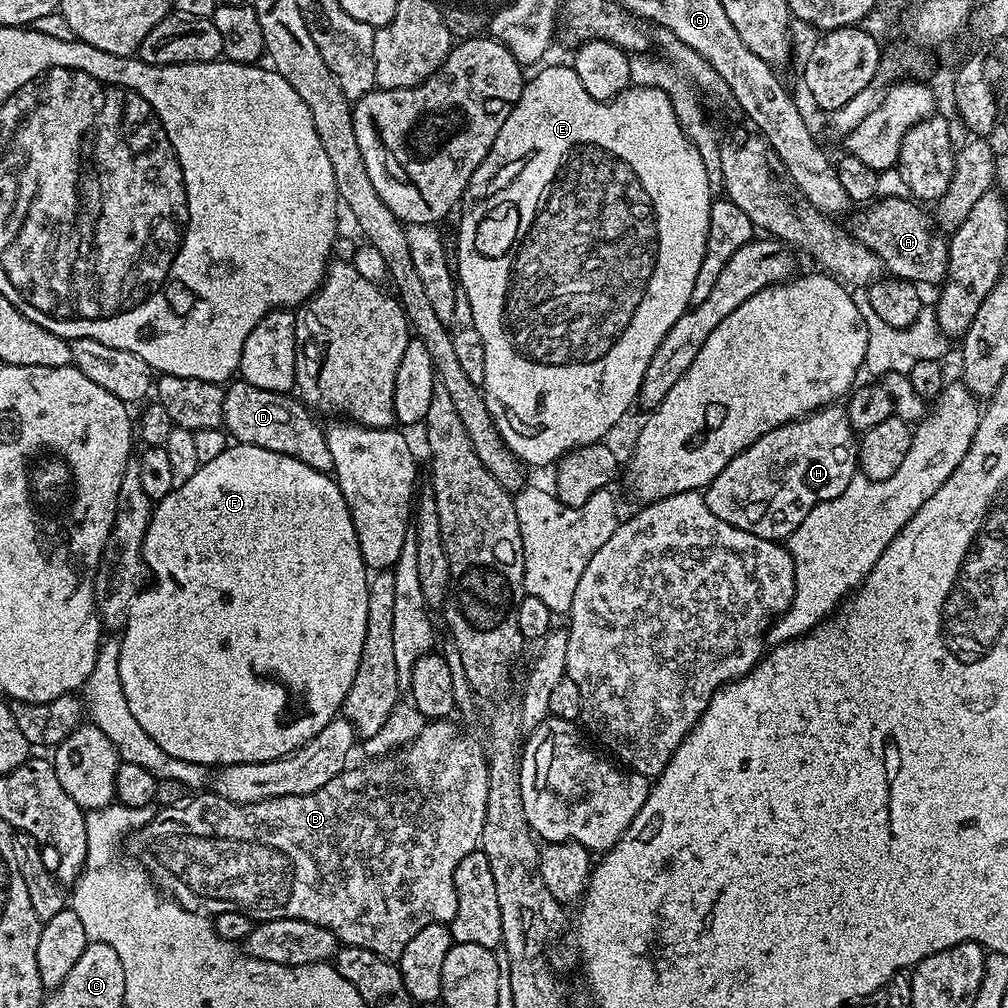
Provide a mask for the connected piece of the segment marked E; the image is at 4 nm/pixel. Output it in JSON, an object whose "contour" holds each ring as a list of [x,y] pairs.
{"contour":[[[571,66],[565,68],[541,67],[536,77],[529,79],[524,85],[522,94],[510,110],[510,118],[502,122],[502,130],[498,130],[498,138],[494,138],[494,146],[486,158],[482,158],[482,166],[474,170],[474,174],[468,183],[468,189],[464,192],[462,209],[464,213],[460,216],[460,233],[456,236],[456,252],[454,248],[454,272],[458,277],[459,287],[466,294],[470,302],[470,310],[474,314],[474,326],[478,326],[478,334],[482,334],[482,342],[486,350],[486,378],[482,385],[484,401],[490,410],[490,414],[496,423],[496,429],[500,431],[501,438],[506,442],[510,451],[525,465],[540,468],[543,464],[555,465],[568,452],[575,448],[581,448],[587,444],[599,444],[605,439],[604,435],[631,410],[632,404],[637,403],[642,386],[642,378],[646,374],[646,366],[650,366],[650,358],[654,358],[654,350],[658,350],[658,342],[666,338],[666,330],[682,318],[692,304],[692,291],[694,290],[694,278],[698,278],[698,270],[702,266],[702,258],[706,254],[706,242],[708,241],[708,227],[710,226],[710,206],[714,199],[714,193],[710,190],[710,182],[706,178],[706,162],[702,162],[702,154],[686,138],[682,126],[676,117],[676,111],[672,100],[660,88],[641,88],[630,86],[620,95],[610,101],[595,100],[586,94],[586,86],[582,86],[582,78],[578,78],[576,69]]]}

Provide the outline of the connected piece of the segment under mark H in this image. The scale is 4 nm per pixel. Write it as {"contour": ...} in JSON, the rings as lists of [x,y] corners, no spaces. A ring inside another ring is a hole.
{"contour":[[[829,406],[819,408],[800,420],[793,420],[791,424],[778,426],[770,430],[770,434],[762,434],[758,442],[739,452],[727,464],[722,474],[703,489],[702,495],[706,506],[710,506],[710,514],[722,518],[722,522],[730,522],[730,526],[738,526],[738,530],[746,530],[746,534],[754,534],[758,538],[784,542],[794,530],[798,530],[802,518],[806,518],[814,506],[838,498],[838,494],[850,486],[857,472],[857,433],[852,431],[848,413],[843,407]]]}

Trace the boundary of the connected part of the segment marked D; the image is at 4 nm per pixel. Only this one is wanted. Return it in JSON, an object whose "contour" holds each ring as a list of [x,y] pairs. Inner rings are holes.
{"contour":[[[242,378],[233,379],[224,388],[222,427],[237,444],[249,444],[283,456],[294,456],[314,470],[331,473],[332,459],[325,429],[316,425],[317,417],[299,399],[292,398],[283,392],[250,386],[250,382]]]}

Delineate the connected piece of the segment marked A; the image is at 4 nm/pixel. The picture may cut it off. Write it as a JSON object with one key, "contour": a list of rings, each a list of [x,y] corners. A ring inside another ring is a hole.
{"contour":[[[908,196],[877,199],[863,209],[864,216],[853,222],[850,232],[855,240],[878,254],[885,269],[895,279],[908,280],[917,286],[940,286],[948,279],[948,240],[938,231],[929,213],[927,216],[919,207],[923,208]]]}

